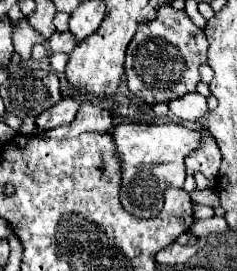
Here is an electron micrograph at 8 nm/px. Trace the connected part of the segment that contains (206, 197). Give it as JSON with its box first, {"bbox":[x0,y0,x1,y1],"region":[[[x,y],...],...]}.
{"bbox":[189,188,220,208],"region":[[[208,188],[205,190],[197,189],[189,195],[193,203],[205,203],[212,208],[220,206],[220,199],[215,188]]]}

